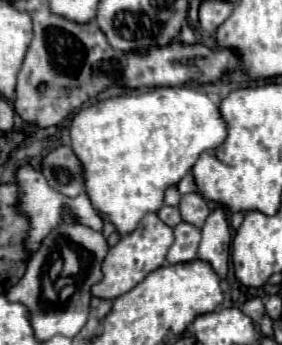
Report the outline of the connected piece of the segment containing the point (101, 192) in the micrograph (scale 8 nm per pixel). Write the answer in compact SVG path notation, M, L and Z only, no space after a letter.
M182 85L182 87L158 87L158 89L146 89L146 91L130 91L130 93L124 93L124 95L118 95L118 97L110 97L110 99L98 101L98 103L82 109L70 123L70 147L72 147L74 155L78 155L78 161L82 163L82 167L86 171L86 195L88 195L90 203L94 205L94 209L98 213L102 213L116 227L118 235L128 235L130 231L134 231L134 227L140 223L140 219L144 215L160 211L164 207L166 189L178 185L178 181L192 169L196 159L204 151L220 147L224 143L224 139L226 139L226 123L222 121L218 107L212 103L212 99L206 93L196 91L194 87L186 87L186 85Z

